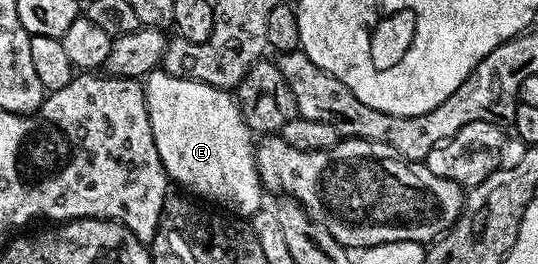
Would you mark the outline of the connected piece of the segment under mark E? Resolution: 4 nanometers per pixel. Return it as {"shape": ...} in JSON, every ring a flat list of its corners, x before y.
{"shape":[[155,71,145,78,144,88,146,90,146,106,148,107,148,119,152,123,152,139,156,139,156,151,160,155,162,165,166,169,166,176,171,182,179,181,186,190,195,198,203,199,207,197,219,210,225,211,227,214,243,219,249,219,255,212,263,208,262,193,264,194,264,186,262,176,258,174,258,158,256,156,256,141,252,136,252,131,244,123,242,112,238,110,238,102,227,90,217,89,211,85,205,85,203,81,190,81,187,77,173,77,165,71]]}

